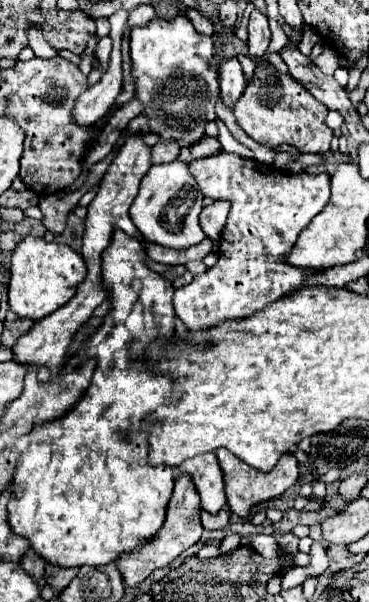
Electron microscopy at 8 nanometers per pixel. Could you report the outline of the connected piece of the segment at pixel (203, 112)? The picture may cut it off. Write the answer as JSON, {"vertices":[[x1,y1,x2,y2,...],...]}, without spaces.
{"vertices":[[176,16,174,20,152,18,146,28,134,28,130,32,130,60,134,78,134,98,144,104,144,114,148,116,150,132,158,134,160,140,178,140,178,144,192,146,206,136,206,122,216,120,216,100,218,92,218,64,214,62,214,42,194,30,186,16]]}

